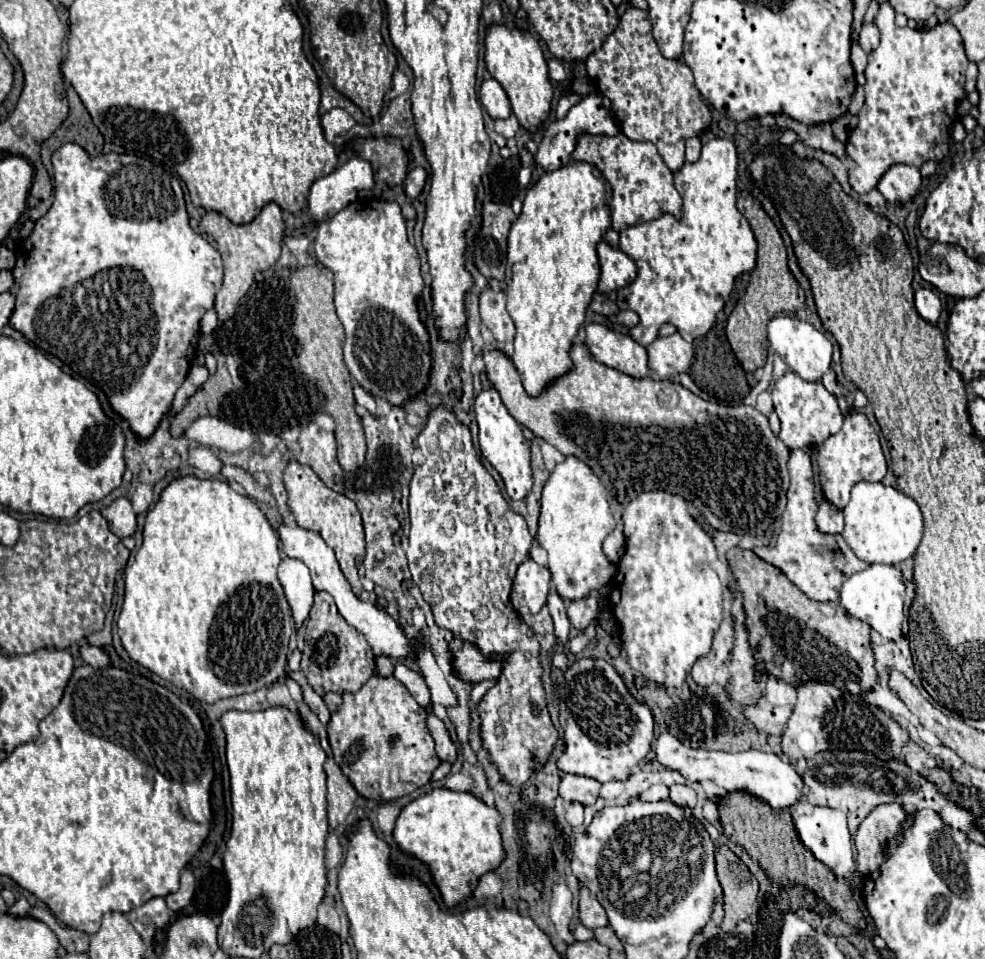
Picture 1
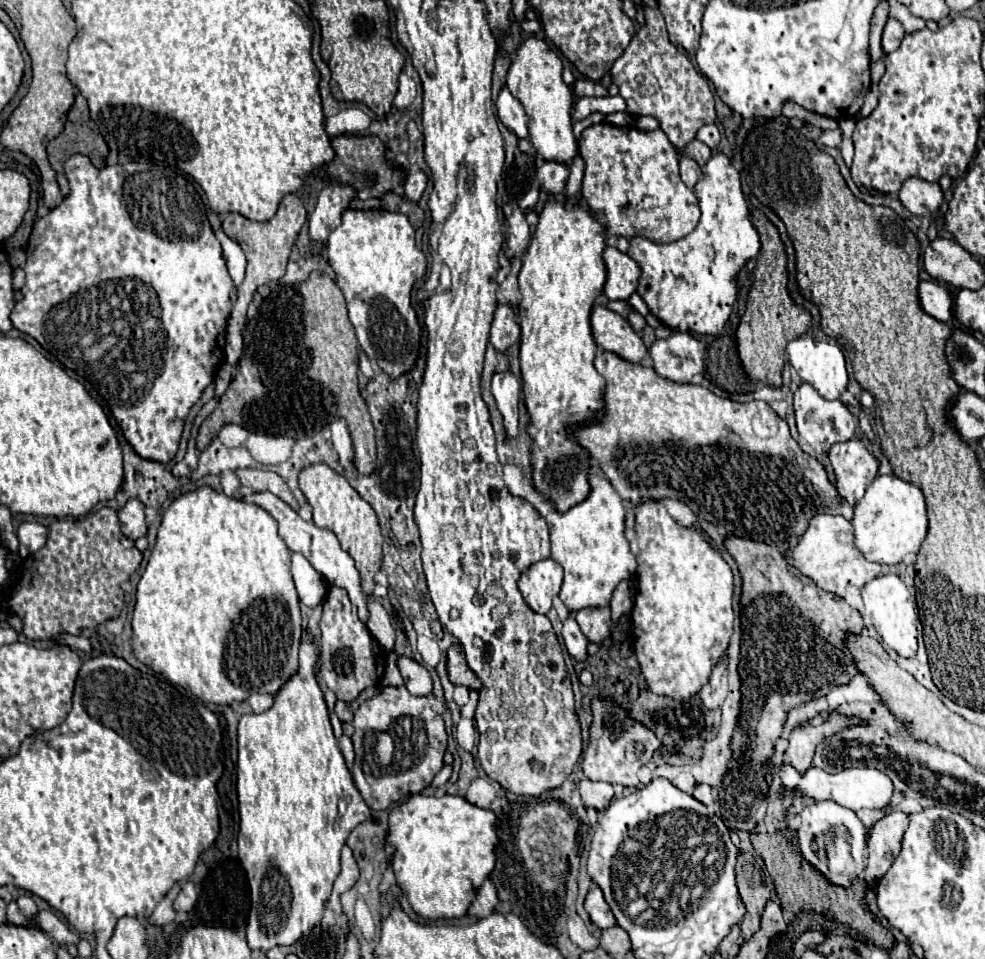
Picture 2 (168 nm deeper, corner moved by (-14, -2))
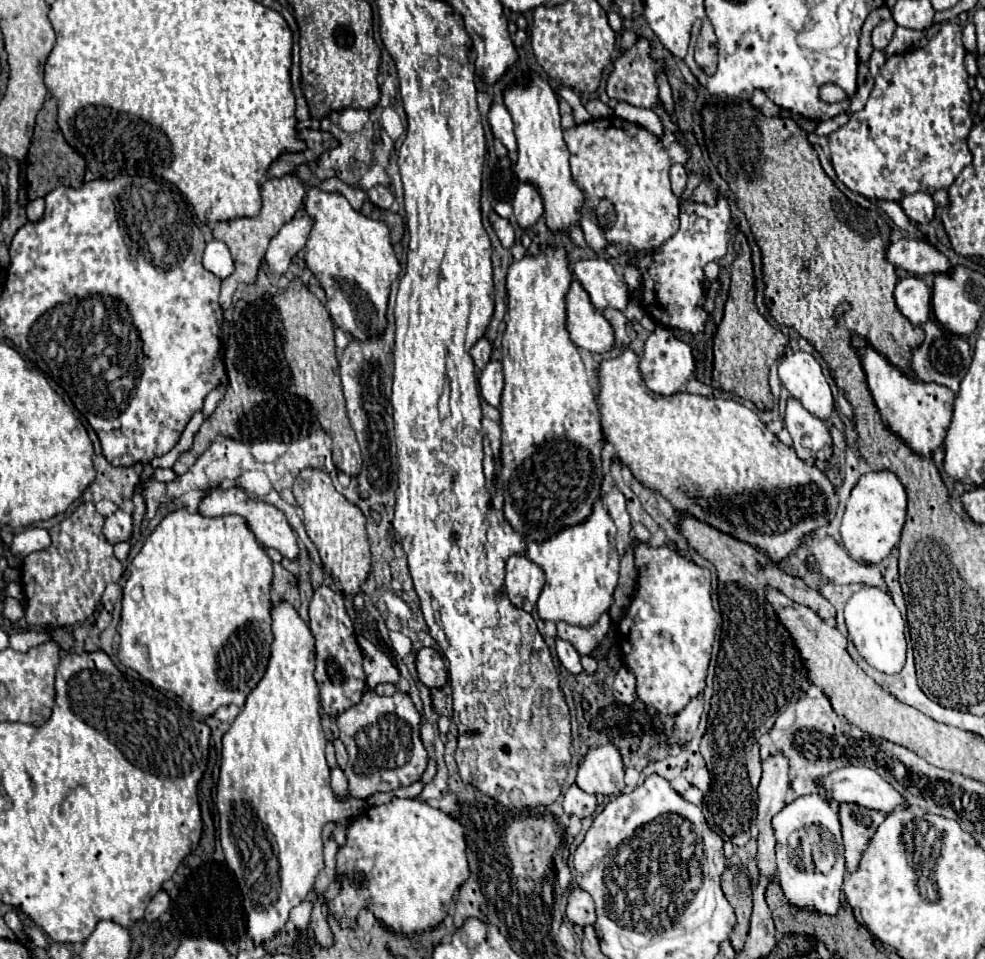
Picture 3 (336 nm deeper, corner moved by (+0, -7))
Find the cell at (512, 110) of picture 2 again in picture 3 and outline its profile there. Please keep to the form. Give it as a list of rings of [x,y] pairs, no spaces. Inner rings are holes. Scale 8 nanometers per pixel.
[[[494,103],[488,111],[488,123],[492,127],[494,137],[500,139],[510,153],[514,153],[516,151],[516,137],[512,131],[512,117],[510,117],[508,109],[500,103]]]

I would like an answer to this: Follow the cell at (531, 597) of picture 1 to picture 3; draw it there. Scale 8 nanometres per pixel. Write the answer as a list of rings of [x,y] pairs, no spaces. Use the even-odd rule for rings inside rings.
[[[514,555],[506,563],[506,593],[508,599],[524,611],[532,611],[544,587],[544,571],[524,555]]]

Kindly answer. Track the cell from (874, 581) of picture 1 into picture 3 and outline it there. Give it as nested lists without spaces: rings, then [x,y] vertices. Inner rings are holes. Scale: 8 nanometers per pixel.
[[[870,585],[860,587],[850,597],[850,601],[846,603],[844,617],[846,617],[848,635],[850,635],[852,643],[856,645],[860,655],[872,667],[876,667],[882,673],[898,673],[904,667],[904,659],[906,659],[906,639],[904,639],[906,621],[900,615],[898,607],[894,605],[892,597],[886,591],[882,591],[878,587],[870,587]]]

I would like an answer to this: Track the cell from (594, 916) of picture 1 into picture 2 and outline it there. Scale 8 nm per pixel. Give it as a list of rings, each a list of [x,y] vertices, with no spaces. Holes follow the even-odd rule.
[[[596,884],[590,886],[590,892],[588,892],[586,900],[584,900],[584,908],[586,908],[586,912],[590,914],[590,920],[592,920],[598,928],[604,930],[604,928],[612,928],[612,926],[616,924],[614,914],[610,912],[610,908],[608,908],[604,896],[602,896],[602,890],[600,890]]]

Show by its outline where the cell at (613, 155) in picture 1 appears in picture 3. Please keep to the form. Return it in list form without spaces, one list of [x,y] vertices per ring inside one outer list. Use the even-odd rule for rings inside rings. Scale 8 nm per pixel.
[[[616,115],[570,127],[564,131],[564,141],[570,151],[572,177],[584,191],[584,205],[592,211],[602,199],[614,205],[616,219],[604,229],[610,245],[618,245],[628,253],[650,251],[676,233],[680,227],[678,199],[672,195],[668,173],[672,165],[684,165],[690,159],[682,141],[664,147],[654,133]]]

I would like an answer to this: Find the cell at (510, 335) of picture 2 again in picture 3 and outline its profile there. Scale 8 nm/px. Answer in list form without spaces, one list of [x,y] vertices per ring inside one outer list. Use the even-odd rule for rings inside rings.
[[[482,337],[474,343],[474,347],[470,349],[470,355],[472,355],[478,371],[482,371],[486,367],[486,363],[490,361],[490,353],[492,353],[492,343],[486,337]]]

